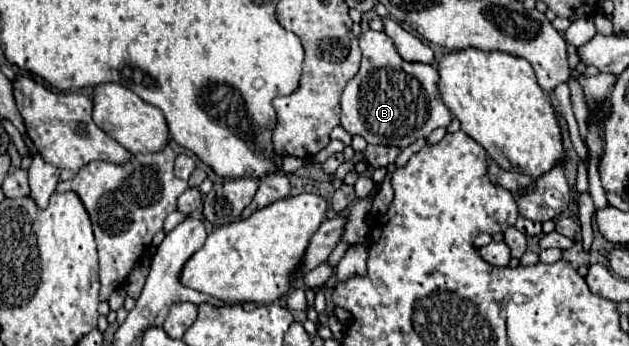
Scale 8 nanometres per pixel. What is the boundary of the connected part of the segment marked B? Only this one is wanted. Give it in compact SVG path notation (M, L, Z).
M368 30L360 34L360 48L362 48L362 66L358 74L346 84L342 92L342 116L340 124L350 136L362 136L368 144L382 144L382 146L396 146L406 148L420 138L428 138L432 130L446 128L452 122L448 108L444 106L440 92L438 92L438 70L432 64L422 62L406 62L396 52L392 40L384 32Z

